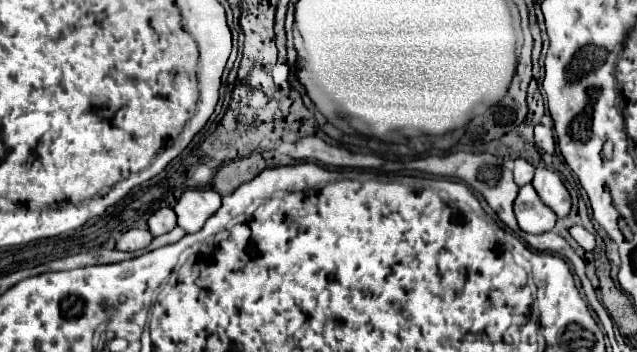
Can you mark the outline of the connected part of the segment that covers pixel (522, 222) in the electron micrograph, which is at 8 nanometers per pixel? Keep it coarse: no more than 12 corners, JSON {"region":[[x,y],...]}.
{"region":[[532,184],[514,202],[518,226],[528,234],[550,232],[554,210],[542,204]]}

